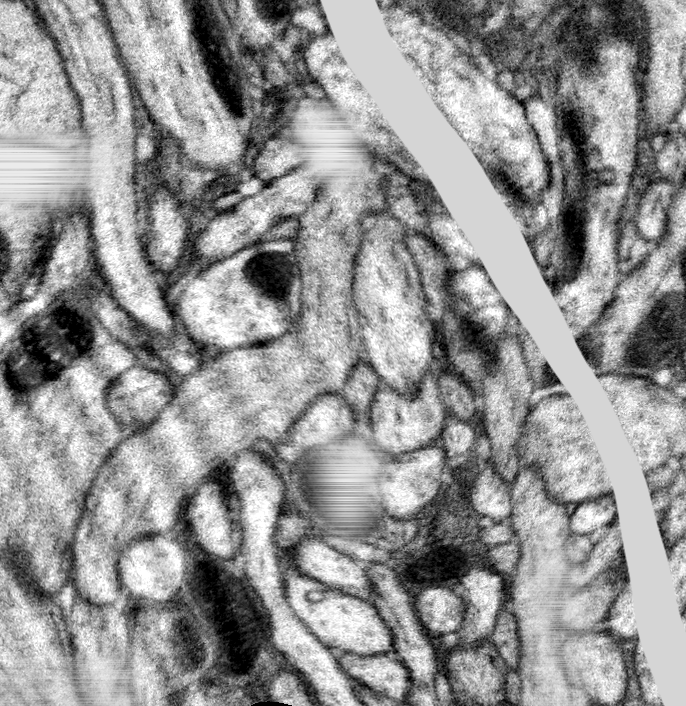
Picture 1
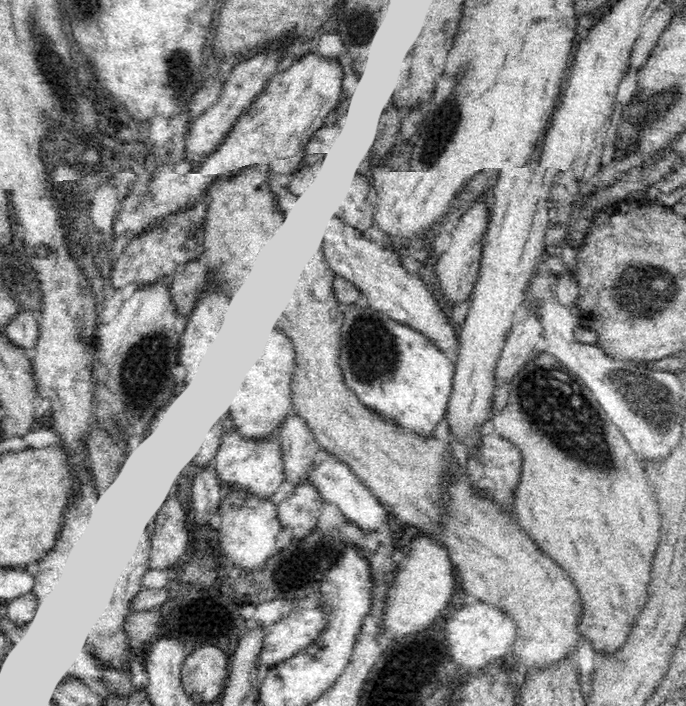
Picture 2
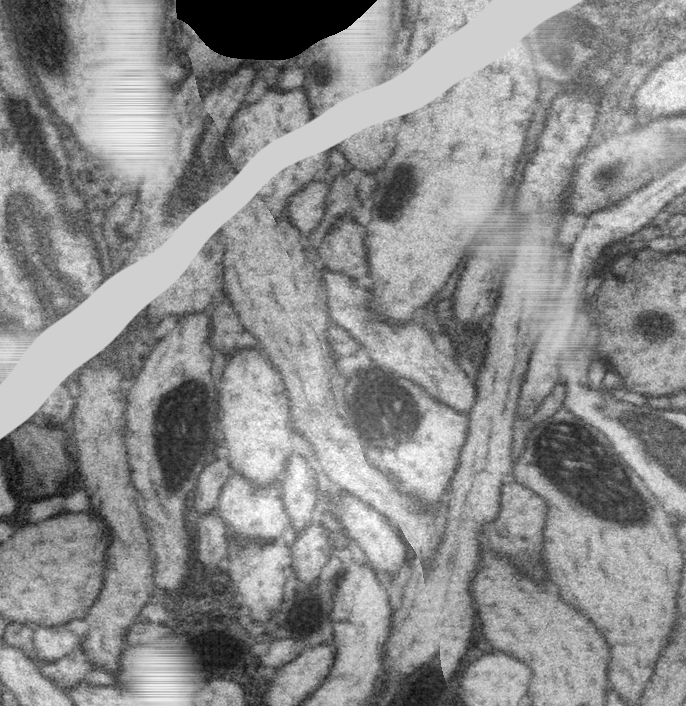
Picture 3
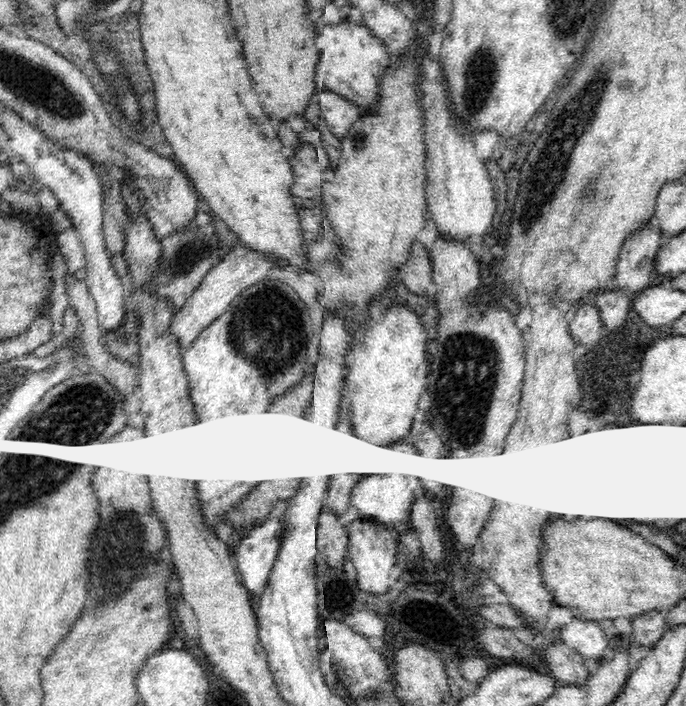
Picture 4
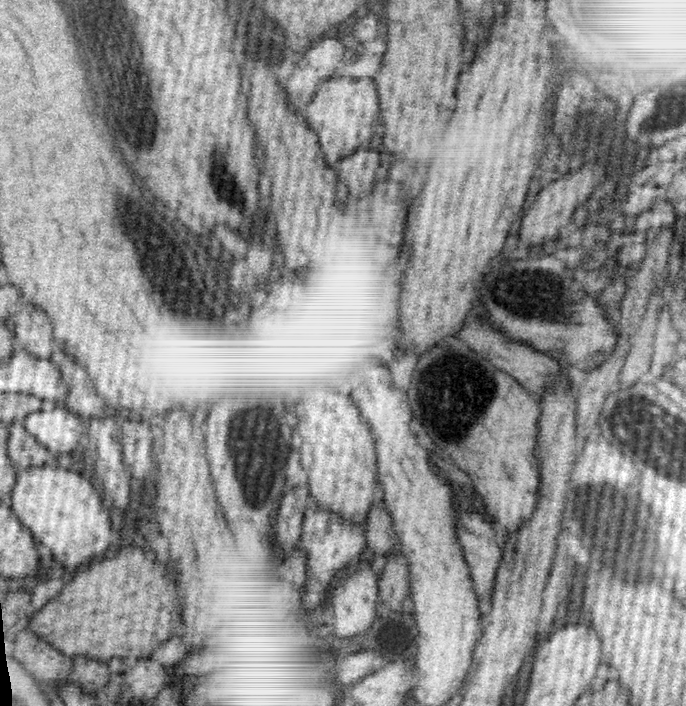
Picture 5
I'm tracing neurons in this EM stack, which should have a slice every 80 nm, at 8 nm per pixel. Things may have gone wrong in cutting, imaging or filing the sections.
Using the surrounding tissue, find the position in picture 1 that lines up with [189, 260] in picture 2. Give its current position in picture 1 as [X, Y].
[414, 227]

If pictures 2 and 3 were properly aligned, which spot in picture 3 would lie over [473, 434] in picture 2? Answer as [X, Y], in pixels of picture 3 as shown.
[484, 480]

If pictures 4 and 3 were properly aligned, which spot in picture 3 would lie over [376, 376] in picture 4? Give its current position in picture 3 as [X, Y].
[268, 431]

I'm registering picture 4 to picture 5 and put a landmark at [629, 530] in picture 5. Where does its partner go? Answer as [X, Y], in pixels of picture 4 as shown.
[100, 561]

